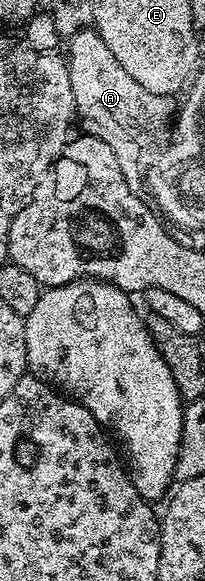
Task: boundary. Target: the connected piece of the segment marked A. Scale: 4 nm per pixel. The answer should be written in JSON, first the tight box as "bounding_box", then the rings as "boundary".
{"bounding_box":[69,28,175,194],"boundary":[[[85,28],[79,33],[70,36],[69,55],[69,76],[71,77],[72,95],[75,97],[76,118],[79,120],[80,130],[87,135],[99,137],[99,141],[109,141],[111,153],[115,153],[115,161],[119,161],[119,169],[123,169],[123,177],[137,194],[148,194],[148,185],[144,177],[151,169],[149,163],[152,159],[161,159],[166,154],[166,146],[170,142],[171,132],[174,130],[175,106],[174,100],[167,95],[150,93],[143,89],[119,61],[115,61],[115,53],[107,47],[100,34],[95,29]]]}

